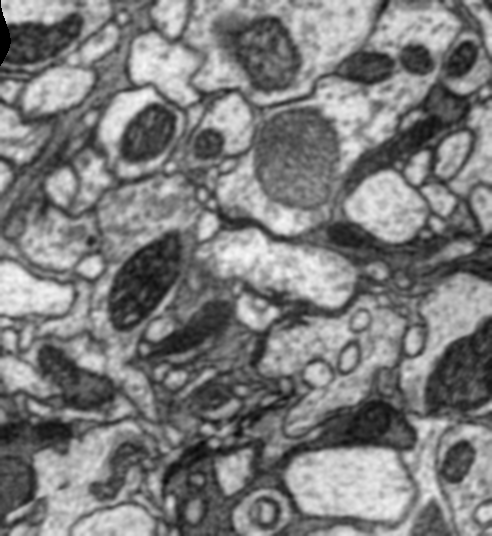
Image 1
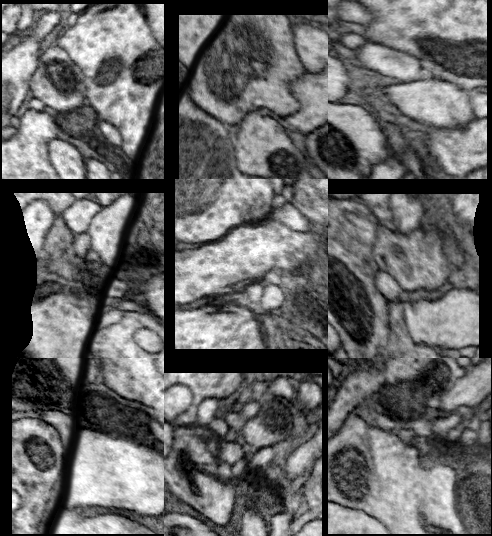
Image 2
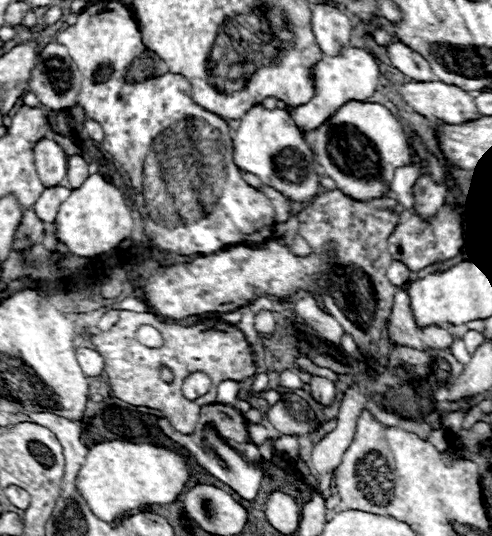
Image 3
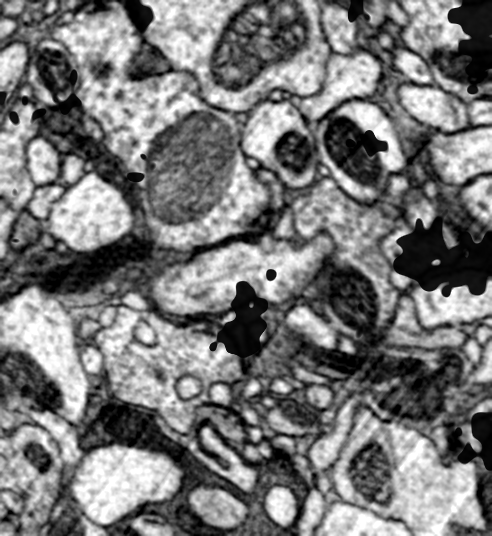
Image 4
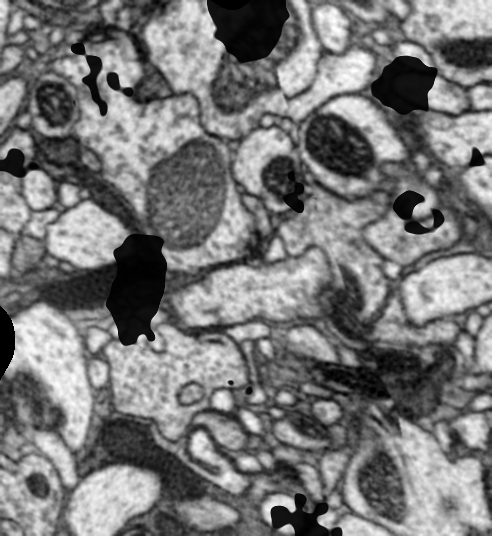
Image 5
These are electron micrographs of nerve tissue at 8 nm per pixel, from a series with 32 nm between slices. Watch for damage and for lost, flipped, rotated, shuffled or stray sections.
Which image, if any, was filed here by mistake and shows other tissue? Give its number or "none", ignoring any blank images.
none

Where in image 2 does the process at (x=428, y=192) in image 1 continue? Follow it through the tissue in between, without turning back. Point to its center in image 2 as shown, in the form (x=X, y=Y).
(x=79, y=218)

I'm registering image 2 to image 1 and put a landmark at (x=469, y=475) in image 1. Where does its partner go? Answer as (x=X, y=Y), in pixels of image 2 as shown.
(x=28, y=461)

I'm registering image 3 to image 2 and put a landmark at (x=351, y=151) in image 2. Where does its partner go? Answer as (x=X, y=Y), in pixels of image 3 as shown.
(x=376, y=155)

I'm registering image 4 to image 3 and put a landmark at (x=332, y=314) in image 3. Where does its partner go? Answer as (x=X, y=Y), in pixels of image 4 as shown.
(x=329, y=319)

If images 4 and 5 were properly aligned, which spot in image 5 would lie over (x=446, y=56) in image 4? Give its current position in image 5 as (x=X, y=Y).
(x=447, y=42)

